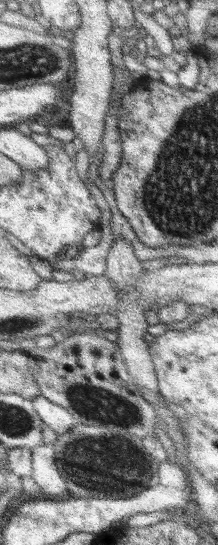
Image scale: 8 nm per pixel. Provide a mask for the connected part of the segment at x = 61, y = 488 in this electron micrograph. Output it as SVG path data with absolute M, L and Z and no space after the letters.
M43 443L34 449L34 453L35 471L32 477L40 486L42 493L55 500L64 500L71 497L65 476L61 475L56 445Z

